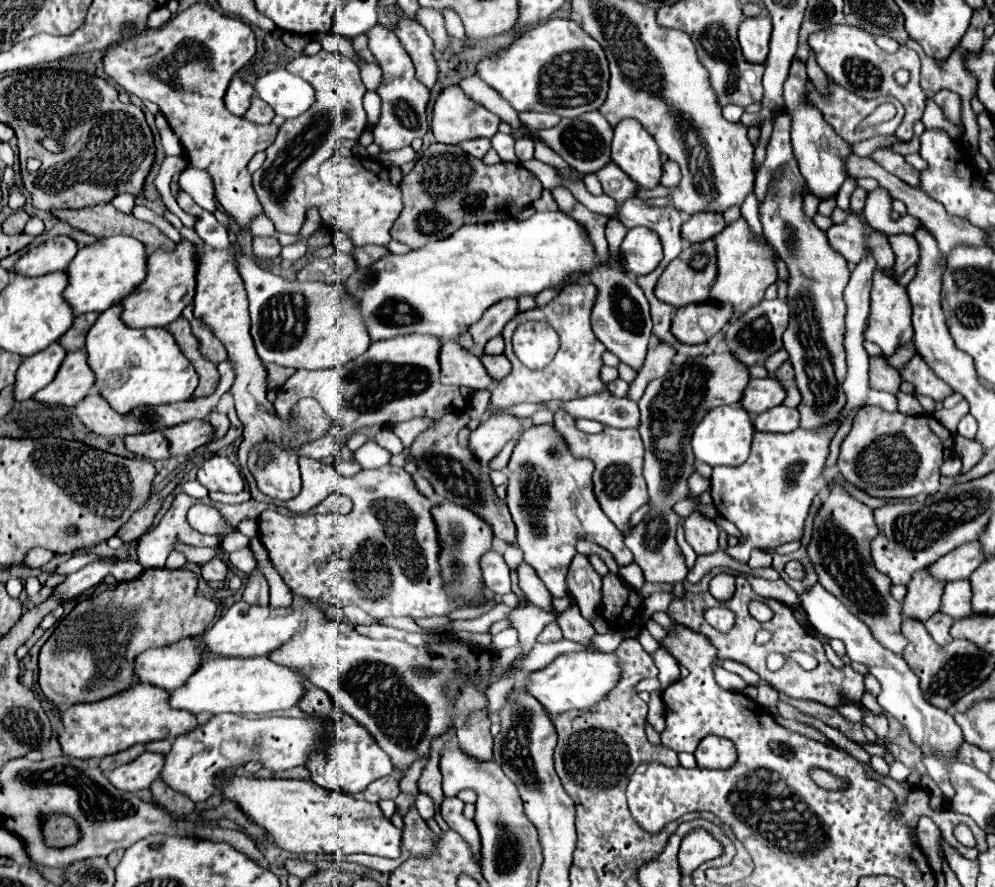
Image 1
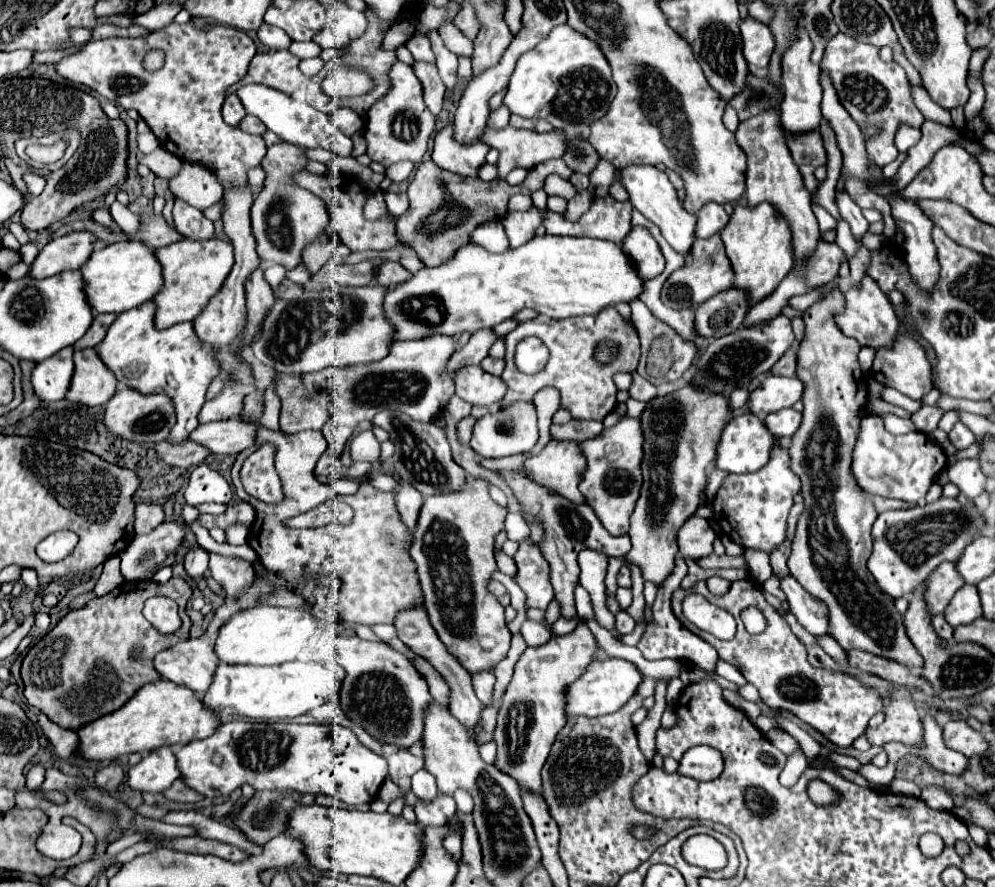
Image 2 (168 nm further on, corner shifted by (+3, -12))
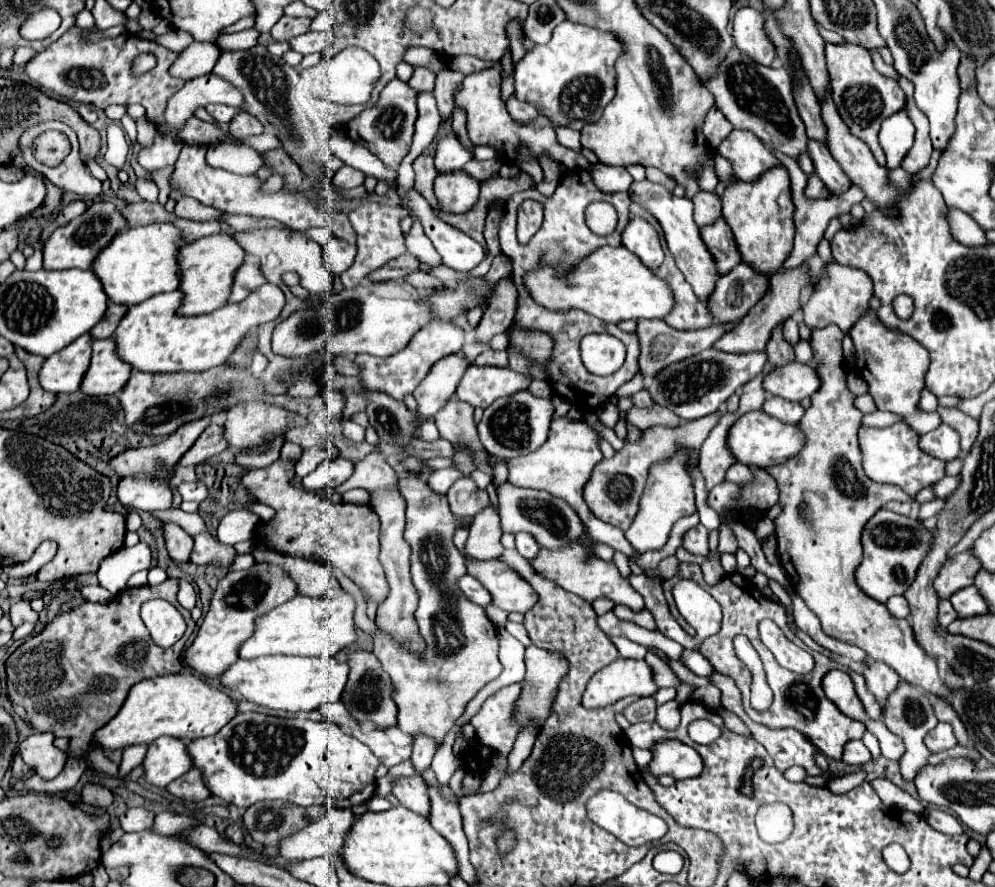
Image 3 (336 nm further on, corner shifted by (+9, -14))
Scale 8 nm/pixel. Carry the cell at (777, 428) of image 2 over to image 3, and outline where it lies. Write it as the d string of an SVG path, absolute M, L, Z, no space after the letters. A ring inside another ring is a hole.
M769 397L765 401L763 411L767 411L767 415L771 415L771 417L775 417L787 425L797 425L805 413L799 403L791 403L785 399L775 399L775 397Z

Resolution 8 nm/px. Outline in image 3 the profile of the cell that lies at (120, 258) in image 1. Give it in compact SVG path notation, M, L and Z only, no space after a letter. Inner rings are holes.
M145 225L125 229L115 235L115 239L95 257L91 271L103 285L105 295L117 305L137 305L157 293L167 293L177 289L177 251L181 247L179 231L169 225Z

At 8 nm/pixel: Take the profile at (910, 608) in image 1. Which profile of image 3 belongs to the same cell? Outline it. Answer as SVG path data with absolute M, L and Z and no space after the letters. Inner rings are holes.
M963 551L955 557L949 557L939 569L939 575L933 583L939 601L945 601L955 591L973 585L973 577L977 571L979 571L979 563L975 563L975 557L971 555L971 551Z

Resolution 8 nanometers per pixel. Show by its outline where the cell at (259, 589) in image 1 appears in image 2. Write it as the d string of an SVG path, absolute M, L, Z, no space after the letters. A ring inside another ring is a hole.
M209 553L209 571L213 579L225 587L227 597L237 595L255 577L253 565L249 561L217 553Z

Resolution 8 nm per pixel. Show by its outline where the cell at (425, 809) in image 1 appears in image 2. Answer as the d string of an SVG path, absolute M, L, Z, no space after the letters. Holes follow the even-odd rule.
M419 769L413 779L411 779L411 787L413 787L413 793L417 797L423 797L423 799L433 799L437 795L437 785L435 785L435 777L427 773L427 769Z

